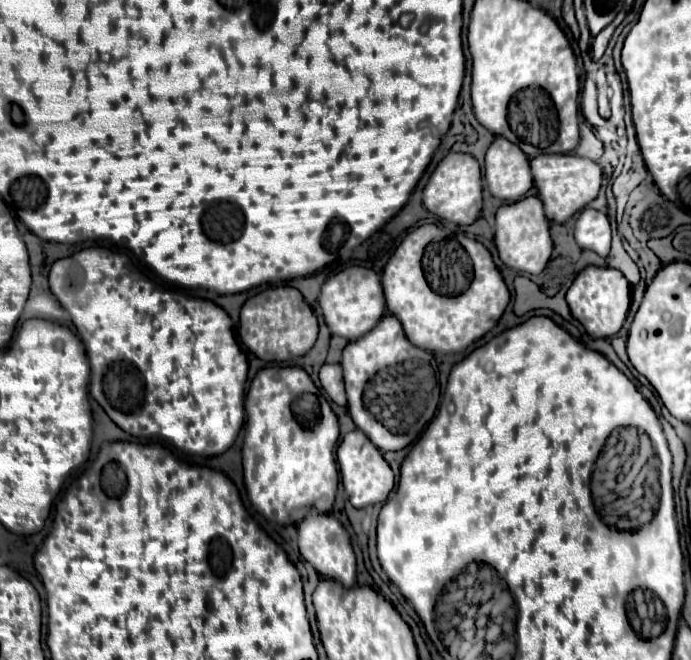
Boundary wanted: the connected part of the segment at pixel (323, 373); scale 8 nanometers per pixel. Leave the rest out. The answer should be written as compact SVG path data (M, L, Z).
M324 363L320 369L320 383L326 395L336 403L336 405L346 405L346 395L344 395L344 383L342 383L342 369L340 365L328 365Z

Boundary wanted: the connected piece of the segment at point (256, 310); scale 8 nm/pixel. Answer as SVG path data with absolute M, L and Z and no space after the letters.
M268 285L250 297L240 309L240 341L264 361L286 361L304 355L318 337L318 321L298 289L288 285Z

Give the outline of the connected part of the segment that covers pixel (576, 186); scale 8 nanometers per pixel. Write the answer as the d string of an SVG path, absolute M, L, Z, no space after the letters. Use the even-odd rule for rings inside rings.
M572 153L560 155L538 155L530 159L534 185L538 189L538 197L544 203L544 213L550 221L566 223L574 213L582 211L600 191L602 185L602 169L592 159L584 159Z

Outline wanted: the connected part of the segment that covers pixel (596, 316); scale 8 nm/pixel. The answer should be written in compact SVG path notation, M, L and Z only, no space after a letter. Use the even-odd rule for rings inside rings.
M586 267L572 281L566 301L570 305L572 315L584 325L584 329L592 337L612 337L620 331L628 307L630 307L630 283L628 279L614 267Z

